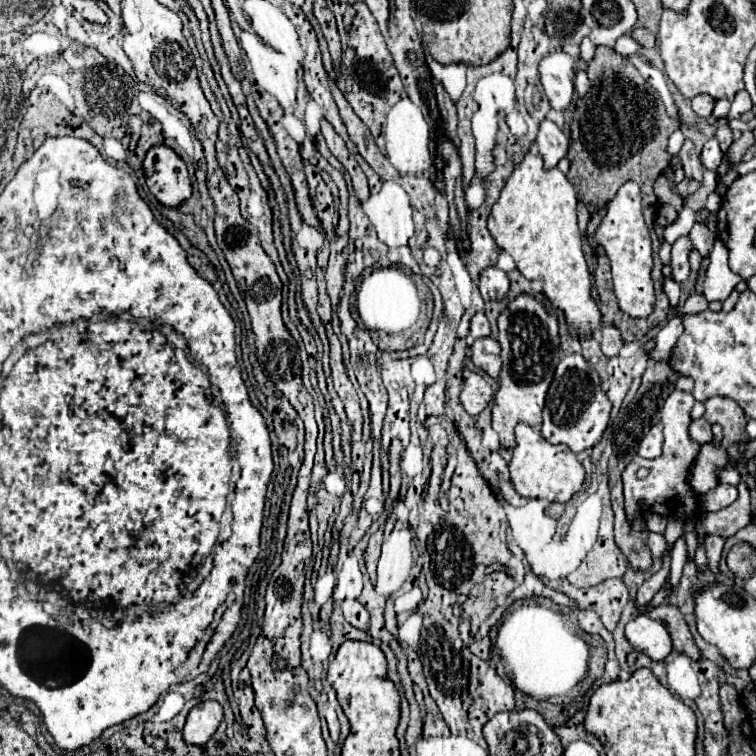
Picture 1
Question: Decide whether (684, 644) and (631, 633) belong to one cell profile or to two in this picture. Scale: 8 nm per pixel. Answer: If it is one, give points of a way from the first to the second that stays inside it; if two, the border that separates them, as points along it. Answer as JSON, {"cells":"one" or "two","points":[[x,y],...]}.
{"cells":"two","points":[[647,614],[648,617],[651,617],[653,620],[661,621],[666,626],[666,629],[668,629],[668,633],[670,634],[673,643],[673,650]]}

